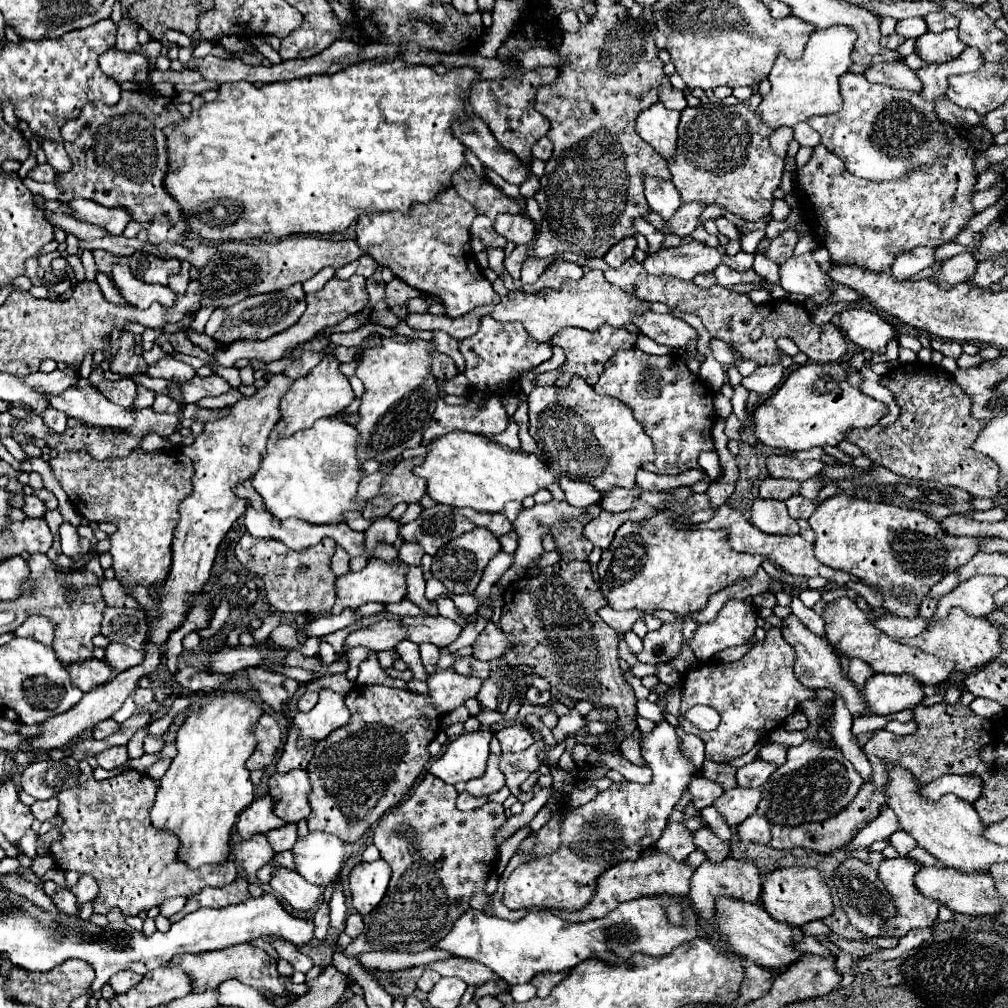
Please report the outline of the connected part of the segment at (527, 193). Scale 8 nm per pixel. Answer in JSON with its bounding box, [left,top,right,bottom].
[519,174,539,198]

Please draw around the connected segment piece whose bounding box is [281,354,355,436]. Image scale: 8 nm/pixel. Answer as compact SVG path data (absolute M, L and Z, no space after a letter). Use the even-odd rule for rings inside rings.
M323 354L321 362L303 378L297 378L291 388L287 390L287 394L281 400L281 418L287 424L285 428L285 436L293 434L297 430L303 428L311 428L315 420L319 418L327 418L327 416L335 416L345 412L345 408L355 400L355 394L351 390L349 380L345 378L345 374L339 370L339 360L335 358L335 354Z

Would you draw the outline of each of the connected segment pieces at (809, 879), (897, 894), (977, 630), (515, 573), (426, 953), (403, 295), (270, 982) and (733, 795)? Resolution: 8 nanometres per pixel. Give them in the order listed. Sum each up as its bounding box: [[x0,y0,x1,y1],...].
[[761,868,833,926],[879,858,939,938],[899,608,1001,674],[499,502,583,588],[357,950,447,970],[385,278,423,306],[169,944,297,1002],[713,788,761,826]]

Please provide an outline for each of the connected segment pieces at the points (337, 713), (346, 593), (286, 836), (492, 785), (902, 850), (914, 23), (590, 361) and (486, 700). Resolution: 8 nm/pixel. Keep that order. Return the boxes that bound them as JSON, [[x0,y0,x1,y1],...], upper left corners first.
[[293,690,351,746],[333,558,407,614],[267,824,297,852],[467,754,505,798],[889,830,917,856],[895,18,927,38],[549,326,637,386],[477,680,499,710]]

